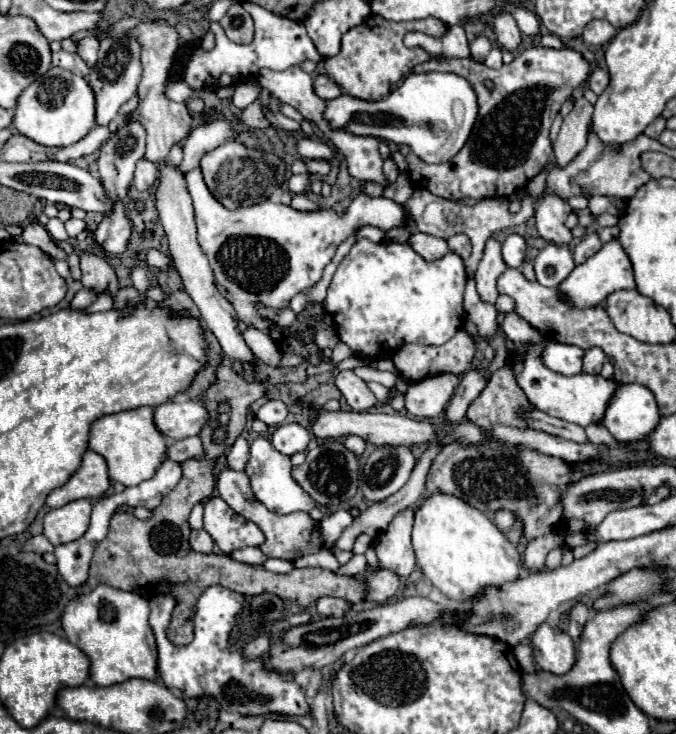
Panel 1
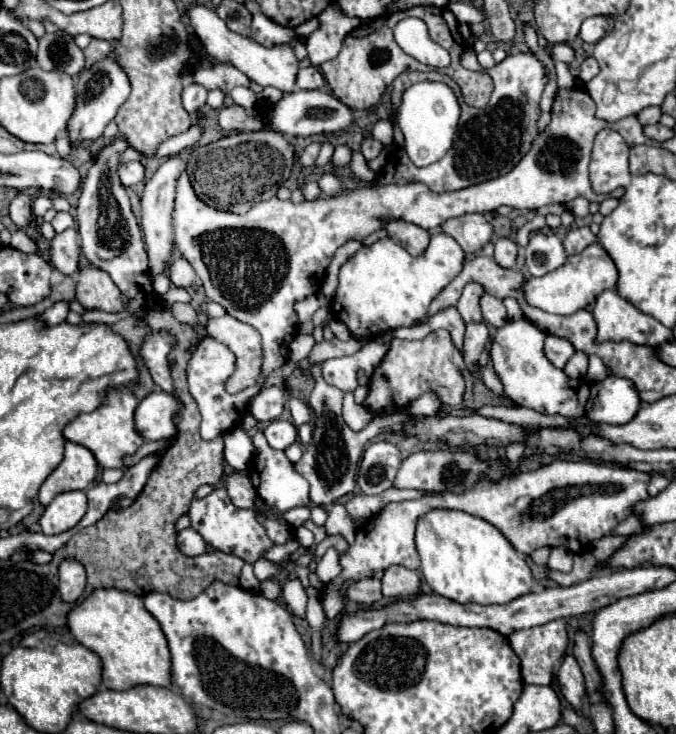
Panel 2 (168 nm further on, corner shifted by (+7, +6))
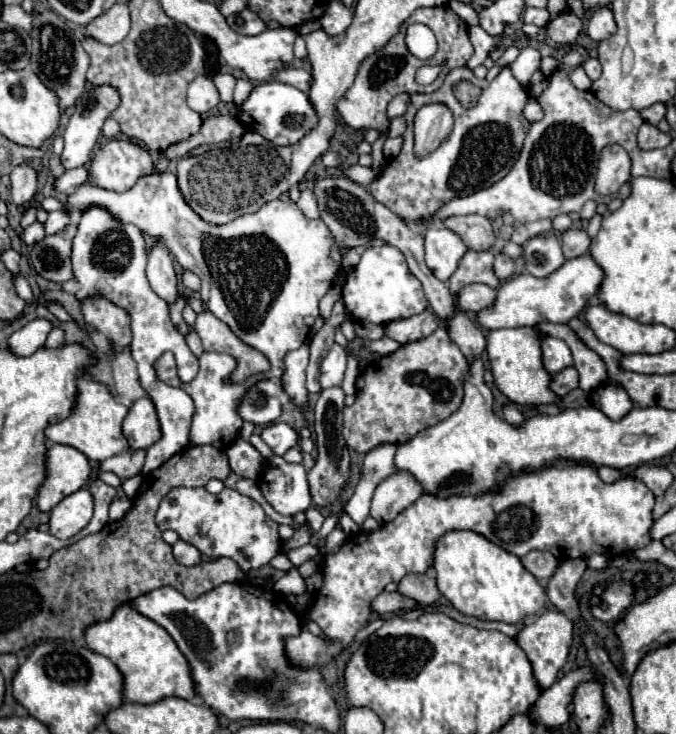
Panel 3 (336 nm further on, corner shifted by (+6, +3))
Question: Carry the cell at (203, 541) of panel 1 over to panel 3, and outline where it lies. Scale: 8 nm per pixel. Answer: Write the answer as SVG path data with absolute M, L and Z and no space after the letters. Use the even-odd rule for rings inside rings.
M176 541L176 543L172 545L172 553L174 553L174 559L176 559L180 565L186 565L186 567L198 565L198 563L202 561L200 551L198 551L194 545L186 543L186 541Z

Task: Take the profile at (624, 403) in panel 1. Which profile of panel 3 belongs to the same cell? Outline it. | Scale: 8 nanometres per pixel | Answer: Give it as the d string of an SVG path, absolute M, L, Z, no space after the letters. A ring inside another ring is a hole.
M602 385L592 391L592 405L596 409L602 409L602 413L606 413L614 421L618 421L618 417L624 417L632 409L632 401L620 385Z

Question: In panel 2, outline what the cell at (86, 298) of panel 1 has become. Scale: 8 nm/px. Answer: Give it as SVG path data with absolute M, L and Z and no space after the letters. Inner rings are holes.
M61 300L61 302L55 302L51 308L47 308L41 318L49 324L49 326L55 326L59 322L63 322L67 318L67 312L69 312L69 300Z

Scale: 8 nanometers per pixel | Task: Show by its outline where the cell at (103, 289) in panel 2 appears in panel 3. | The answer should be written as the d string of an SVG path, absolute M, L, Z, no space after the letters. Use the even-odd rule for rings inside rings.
M96 295L96 297L90 297L84 301L82 315L84 315L86 325L90 325L92 329L96 329L98 333L108 337L108 341L116 353L130 347L130 341L132 341L130 315L124 309L120 309L112 301Z

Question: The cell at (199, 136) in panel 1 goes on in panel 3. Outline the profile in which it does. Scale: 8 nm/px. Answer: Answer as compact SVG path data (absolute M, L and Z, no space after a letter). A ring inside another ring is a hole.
M156 241L150 255L148 255L148 269L146 269L150 287L158 297L162 297L168 305L178 299L178 289L176 289L176 273L174 273L174 259L168 253L168 249Z

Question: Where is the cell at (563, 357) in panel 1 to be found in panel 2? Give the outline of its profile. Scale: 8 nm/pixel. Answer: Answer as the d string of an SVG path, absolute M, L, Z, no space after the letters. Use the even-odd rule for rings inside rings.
M551 334L545 338L545 356L557 368L563 368L567 364L567 360L573 356L573 352L575 352L575 348L565 338L557 338Z

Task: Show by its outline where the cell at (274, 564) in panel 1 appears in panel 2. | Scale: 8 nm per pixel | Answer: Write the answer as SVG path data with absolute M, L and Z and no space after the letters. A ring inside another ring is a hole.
M261 558L257 564L255 564L255 576L263 582L263 580L269 580L269 578L277 578L281 572L285 570L285 564L273 564L265 558Z

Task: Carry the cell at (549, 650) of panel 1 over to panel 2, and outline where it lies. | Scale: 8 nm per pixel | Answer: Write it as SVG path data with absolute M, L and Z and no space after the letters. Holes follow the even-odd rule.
M565 654L561 658L561 664L559 664L555 678L557 678L557 686L559 686L561 694L567 698L567 702L573 708L579 708L583 694L585 694L585 684L583 684L581 668L571 654Z

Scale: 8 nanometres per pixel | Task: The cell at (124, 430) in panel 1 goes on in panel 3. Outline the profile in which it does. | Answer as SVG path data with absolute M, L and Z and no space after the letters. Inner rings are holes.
M78 377L76 379L76 405L72 409L72 415L64 421L52 423L44 429L44 435L50 443L70 445L76 447L80 453L84 453L92 461L104 461L112 455L128 451L128 441L122 435L122 419L128 413L128 407L120 405L114 395L108 391L104 383L98 383L94 379Z

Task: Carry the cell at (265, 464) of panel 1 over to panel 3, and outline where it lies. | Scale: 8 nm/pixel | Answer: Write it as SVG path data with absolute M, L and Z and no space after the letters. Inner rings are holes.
M282 457L270 459L258 487L264 499L282 515L296 515L312 503L306 469L302 465L290 465Z

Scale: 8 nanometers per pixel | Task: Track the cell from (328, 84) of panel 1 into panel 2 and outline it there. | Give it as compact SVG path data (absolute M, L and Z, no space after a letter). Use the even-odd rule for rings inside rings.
M309 66L309 68L301 68L297 74L297 88L301 90L319 90L325 86L325 78L319 72L319 68Z

